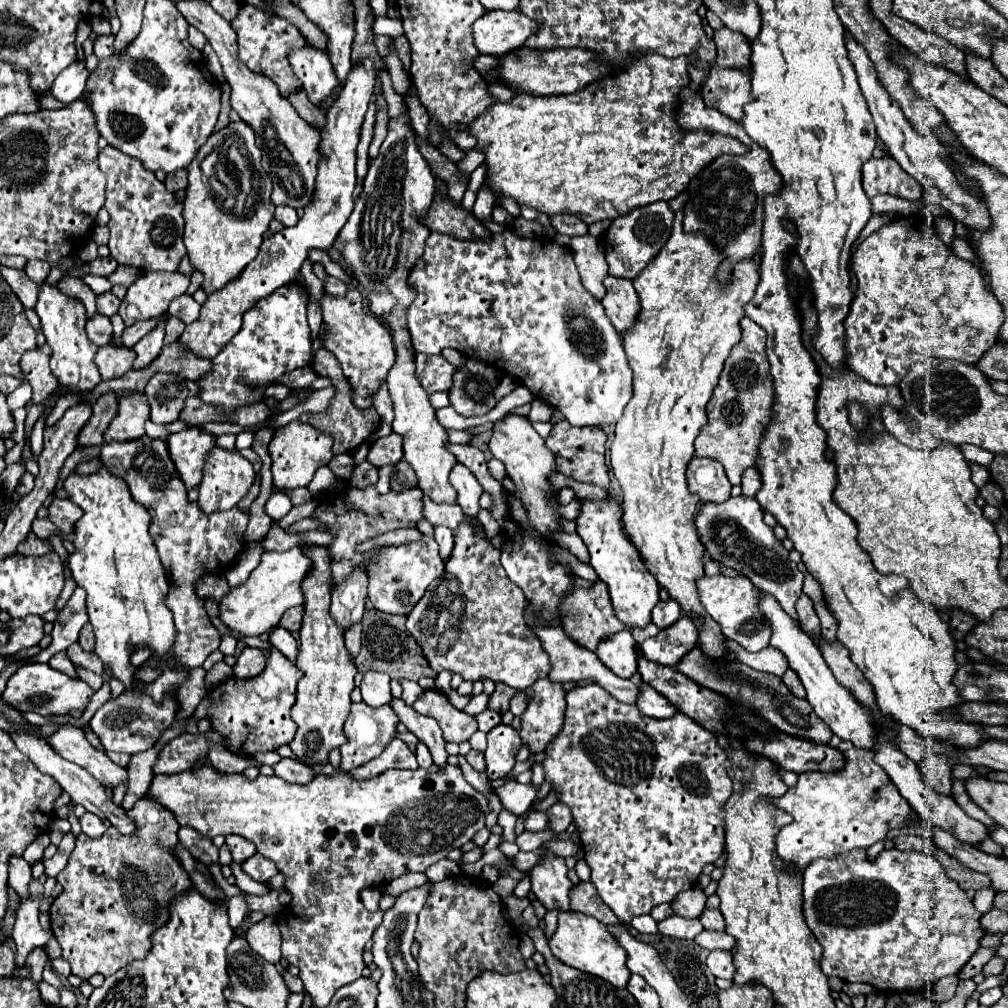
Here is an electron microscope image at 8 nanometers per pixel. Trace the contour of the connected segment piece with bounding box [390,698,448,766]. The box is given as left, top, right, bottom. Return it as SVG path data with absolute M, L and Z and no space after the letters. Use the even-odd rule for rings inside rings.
M392 698L390 706L394 708L394 712L398 714L400 722L406 724L406 728L418 736L428 748L430 748L430 754L432 754L432 760L434 764L438 766L444 766L446 764L446 758L448 758L448 752L444 748L444 738L442 738L442 730L438 726L438 722L434 718L428 718L428 716L422 716L418 714L410 704L406 704L402 698Z

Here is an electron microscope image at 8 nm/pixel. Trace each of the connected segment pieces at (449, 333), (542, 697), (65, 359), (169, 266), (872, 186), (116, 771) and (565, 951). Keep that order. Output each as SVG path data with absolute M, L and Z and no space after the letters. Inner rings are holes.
M506 228L502 234L492 234L488 240L456 240L446 234L432 232L424 250L424 256L418 260L410 274L410 282L414 282L418 296L412 302L408 310L408 328L412 328L412 344L416 352L422 354L440 354L444 348L456 348L462 352L466 358L478 358L488 364L496 364L498 368L506 370L508 374L514 374L520 378L522 384L536 396L546 402L550 402L554 408L564 414L564 418L572 426L606 426L606 424L616 424L618 418L622 416L624 406L632 398L632 370L626 362L626 352L622 348L622 336L616 332L608 316L604 314L602 304L582 286L580 274L576 270L572 250L568 246L560 246L556 240L540 236L540 238L522 238L514 234L510 228Z
M548 676L540 678L524 690L528 698L528 708L522 714L522 730L520 738L530 746L532 752L546 750L548 742L560 732L560 726L564 722L564 686L558 682L552 682Z
M40 284L40 294L36 302L36 314L42 322L42 334L46 336L46 342L52 346L52 358L50 358L50 368L52 374L58 376L62 388L68 388L72 392L80 390L92 390L102 378L98 372L98 366L94 364L94 356L98 352L98 346L92 344L92 340L86 336L86 308L84 304L74 298L64 294L58 284Z
M106 146L98 154L100 170L106 174L106 202L104 208L110 214L110 256L118 264L128 264L138 268L140 272L178 270L180 260L186 256L186 248L182 242L184 218L182 204L174 198L174 194L166 192L164 184L158 178L144 170L136 158Z
M870 158L862 166L862 186L870 198L876 194L892 194L906 200L920 200L924 194L920 182L910 178L900 164L890 158Z
M62 724L56 728L52 736L48 736L48 744L62 758L82 766L88 770L100 784L118 786L126 780L126 770L116 766L106 752L96 750L84 736L84 730L74 724Z
M572 910L560 912L558 928L556 928L554 936L550 938L550 950L560 962L564 962L572 968L578 968L582 972L594 974L598 978L604 978L614 986L626 986L626 982L630 978L630 970L626 968L624 950L620 948L618 942L614 942L612 934L608 934L606 926L588 914L572 912Z

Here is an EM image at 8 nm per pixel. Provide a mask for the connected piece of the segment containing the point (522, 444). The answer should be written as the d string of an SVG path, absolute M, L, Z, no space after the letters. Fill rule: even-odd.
M506 414L504 418L494 422L492 428L492 440L490 440L490 452L504 462L508 476L516 484L516 496L522 500L522 504L528 510L530 524L538 530L540 536L548 538L550 530L558 530L558 514L556 514L556 498L554 490L548 486L548 476L556 470L554 468L554 458L552 452L544 446L544 438L534 430L532 422L528 416L518 416L518 414Z

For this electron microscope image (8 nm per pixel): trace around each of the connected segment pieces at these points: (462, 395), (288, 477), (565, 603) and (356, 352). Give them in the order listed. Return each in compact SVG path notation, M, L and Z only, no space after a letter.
M458 368L452 378L450 406L462 416L482 416L496 406L494 388L480 374Z
M294 420L288 426L274 430L274 436L268 444L268 454L272 458L274 486L278 490L280 488L294 490L294 488L300 488L300 486L308 486L310 480L314 478L316 470L332 460L332 438L318 432L316 428L302 424L300 420Z
M596 580L590 588L572 588L568 594L564 594L560 602L560 616L564 620L564 630L570 634L570 638L574 638L588 650L596 650L596 642L600 642L600 638L624 630L620 626L620 620L612 614L610 596L602 580Z
M348 290L346 298L334 298L324 294L322 298L324 322L328 326L328 336L324 338L324 346L336 354L342 364L344 376L354 388L354 402L360 408L372 406L372 396L378 390L378 382L384 380L388 366L392 366L392 336L384 324L376 322L362 310L362 296L356 290Z

